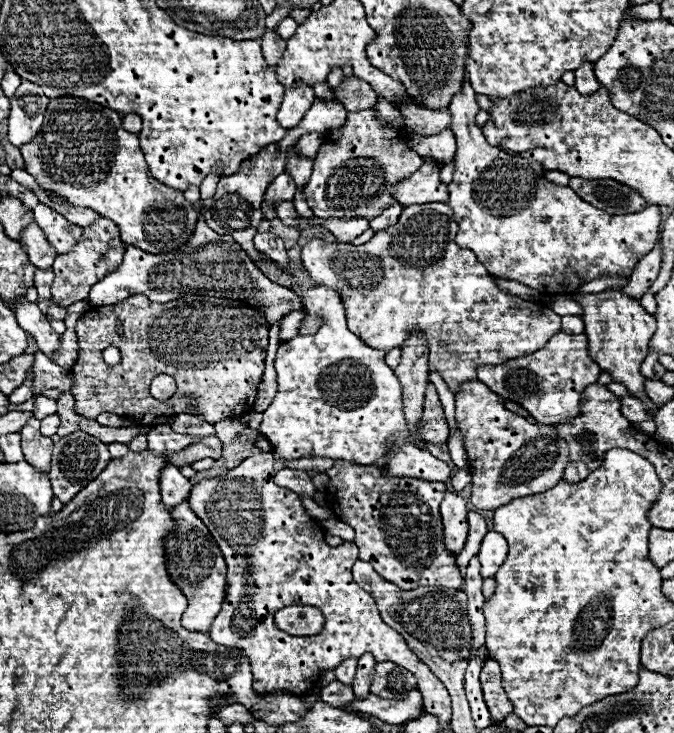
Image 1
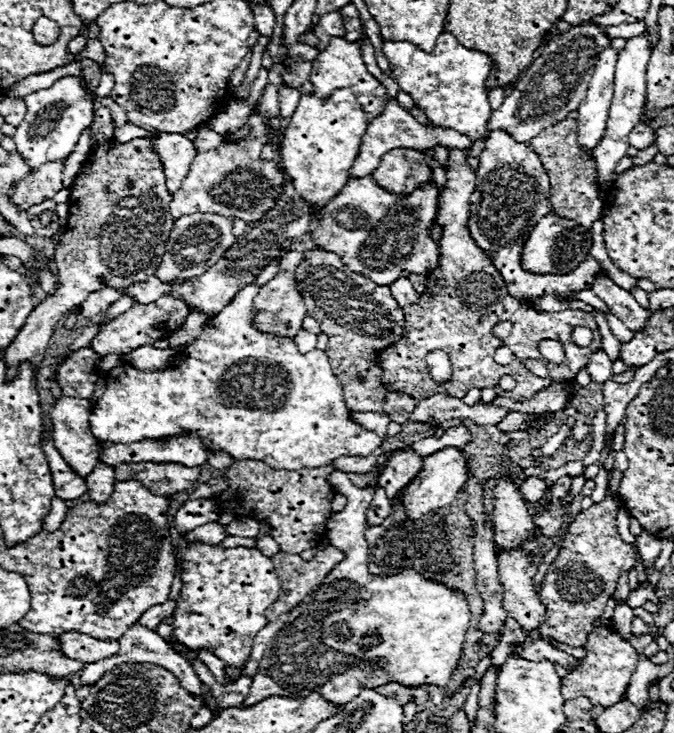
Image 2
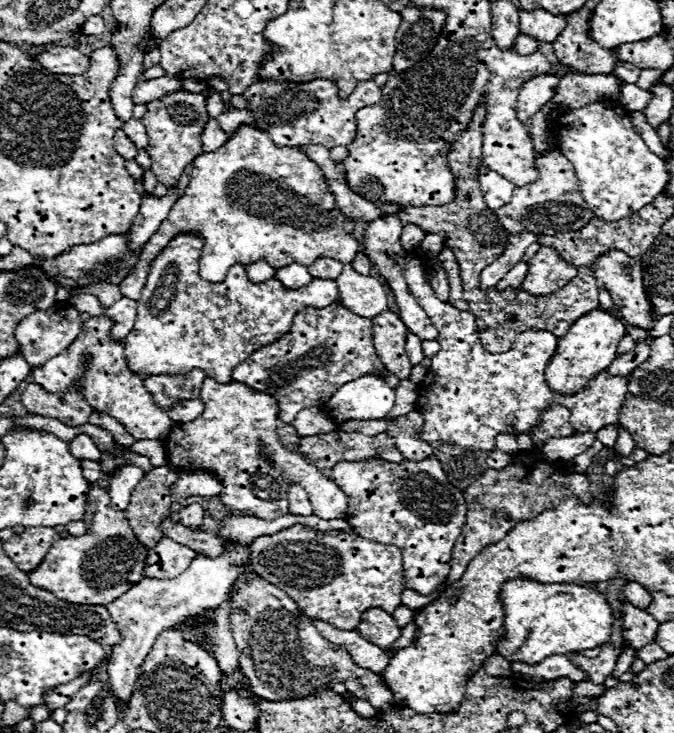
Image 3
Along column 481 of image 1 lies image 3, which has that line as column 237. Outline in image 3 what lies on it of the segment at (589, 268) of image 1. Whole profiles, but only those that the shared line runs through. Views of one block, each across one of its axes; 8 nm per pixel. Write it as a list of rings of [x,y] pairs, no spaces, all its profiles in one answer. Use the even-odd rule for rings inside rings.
[[[248,124],[238,126],[224,146],[220,146],[214,152],[204,152],[192,162],[190,182],[184,194],[178,198],[176,206],[172,206],[168,218],[160,224],[160,230],[156,230],[156,234],[152,234],[148,244],[142,246],[136,270],[132,270],[132,274],[128,274],[120,282],[122,296],[130,300],[140,298],[140,290],[146,282],[152,258],[156,258],[156,254],[174,238],[174,234],[182,230],[194,230],[200,236],[204,236],[206,242],[200,258],[200,276],[208,282],[222,282],[232,264],[238,262],[252,264],[260,258],[268,258],[268,264],[274,266],[276,270],[280,266],[288,266],[290,262],[300,262],[308,266],[320,256],[336,258],[342,264],[352,262],[358,252],[358,242],[350,234],[346,234],[344,230],[346,216],[336,210],[334,196],[326,190],[328,188],[322,170],[298,148],[288,146],[278,148],[262,130],[256,130],[254,126]]]

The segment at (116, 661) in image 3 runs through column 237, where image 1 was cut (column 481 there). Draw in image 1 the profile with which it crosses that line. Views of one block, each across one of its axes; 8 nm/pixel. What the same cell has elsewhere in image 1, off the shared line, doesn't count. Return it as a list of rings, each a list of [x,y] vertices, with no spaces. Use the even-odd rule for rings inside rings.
[[[490,530],[484,540],[482,540],[482,546],[480,546],[480,552],[478,552],[478,558],[480,558],[480,564],[482,564],[482,570],[480,570],[480,576],[482,578],[490,578],[496,574],[496,570],[504,564],[504,558],[508,554],[508,544],[506,540],[496,534],[494,530]]]

